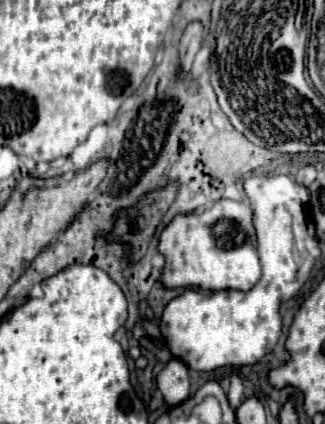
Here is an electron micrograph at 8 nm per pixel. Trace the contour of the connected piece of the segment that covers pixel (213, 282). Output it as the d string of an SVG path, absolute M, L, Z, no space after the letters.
M222 199L200 215L176 215L162 231L158 251L166 259L160 277L164 289L198 287L206 291L250 291L260 279L260 261L256 249L256 233L252 227L252 209L244 201Z

